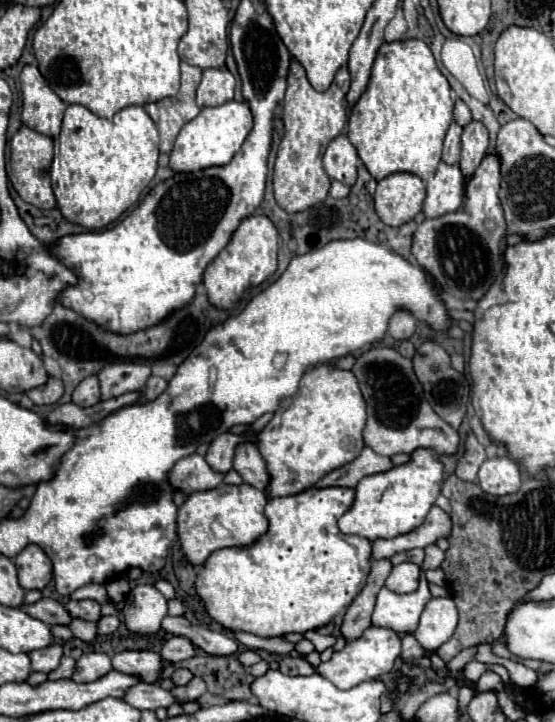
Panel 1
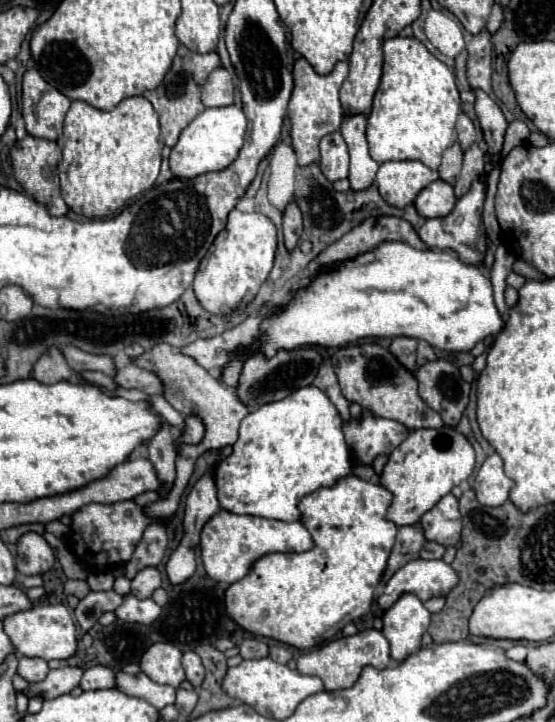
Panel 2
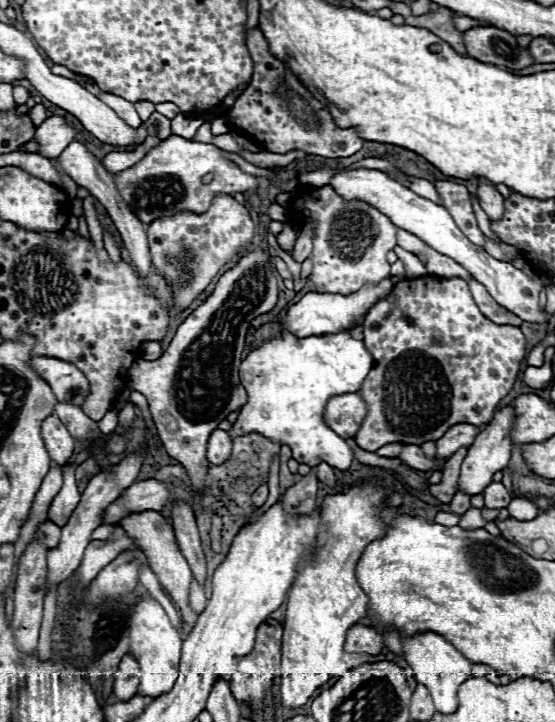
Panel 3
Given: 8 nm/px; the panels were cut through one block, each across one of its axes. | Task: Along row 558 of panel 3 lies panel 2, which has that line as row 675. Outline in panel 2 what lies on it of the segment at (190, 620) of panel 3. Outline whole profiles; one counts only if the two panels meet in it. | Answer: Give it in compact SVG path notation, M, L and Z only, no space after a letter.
M158 642L150 646L140 658L140 668L158 684L170 684L178 688L186 680L182 668L182 652L168 642Z

